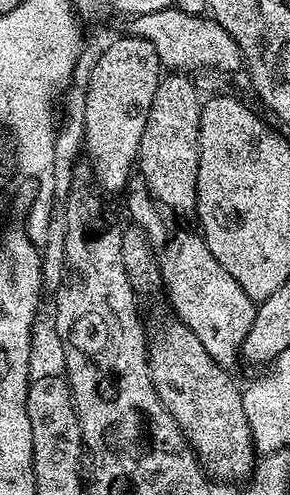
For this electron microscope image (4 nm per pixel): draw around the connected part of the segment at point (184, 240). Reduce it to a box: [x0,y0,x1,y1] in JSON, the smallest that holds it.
[125,182,255,368]

